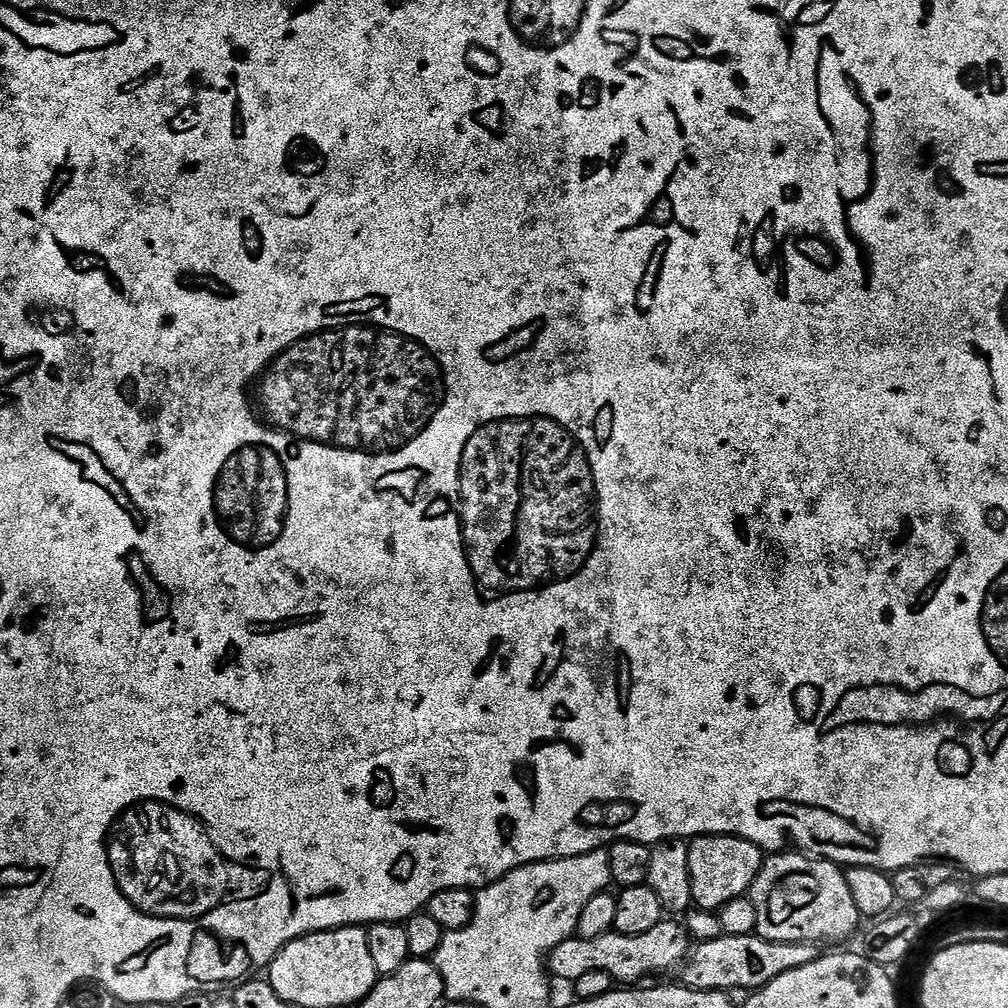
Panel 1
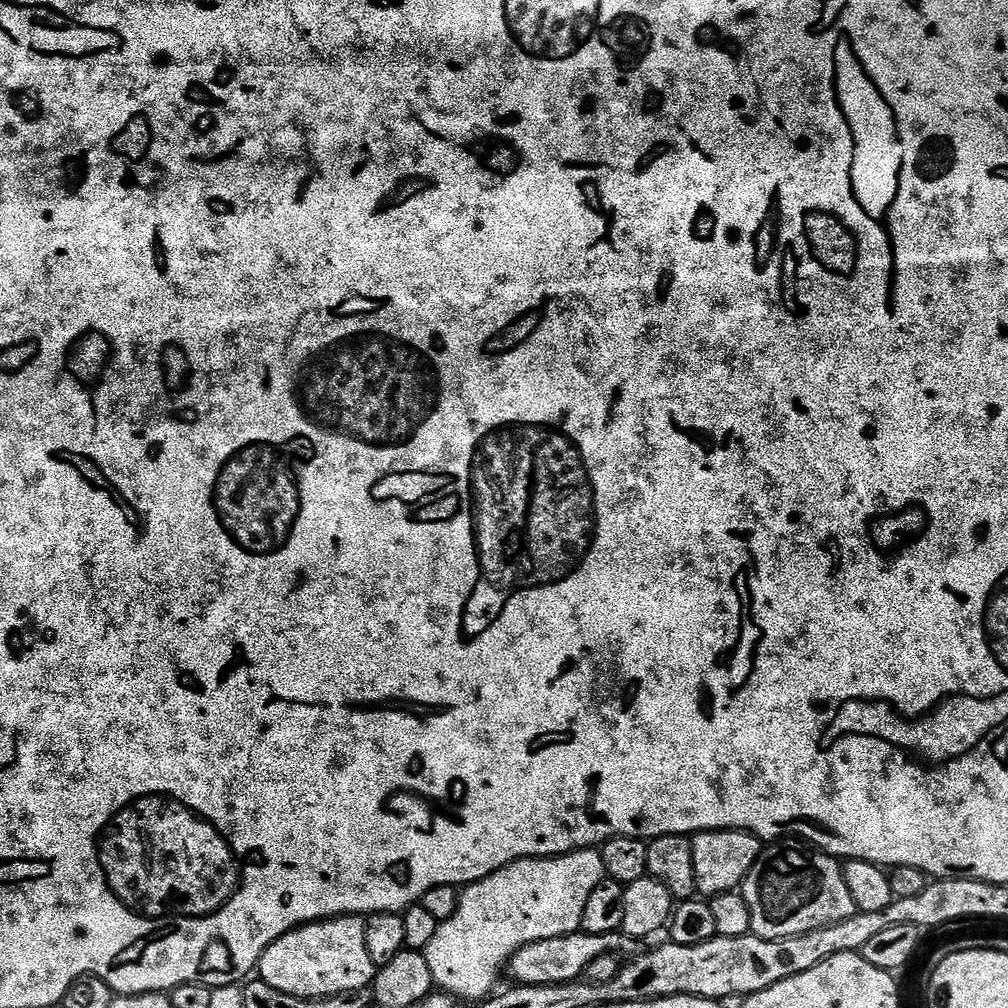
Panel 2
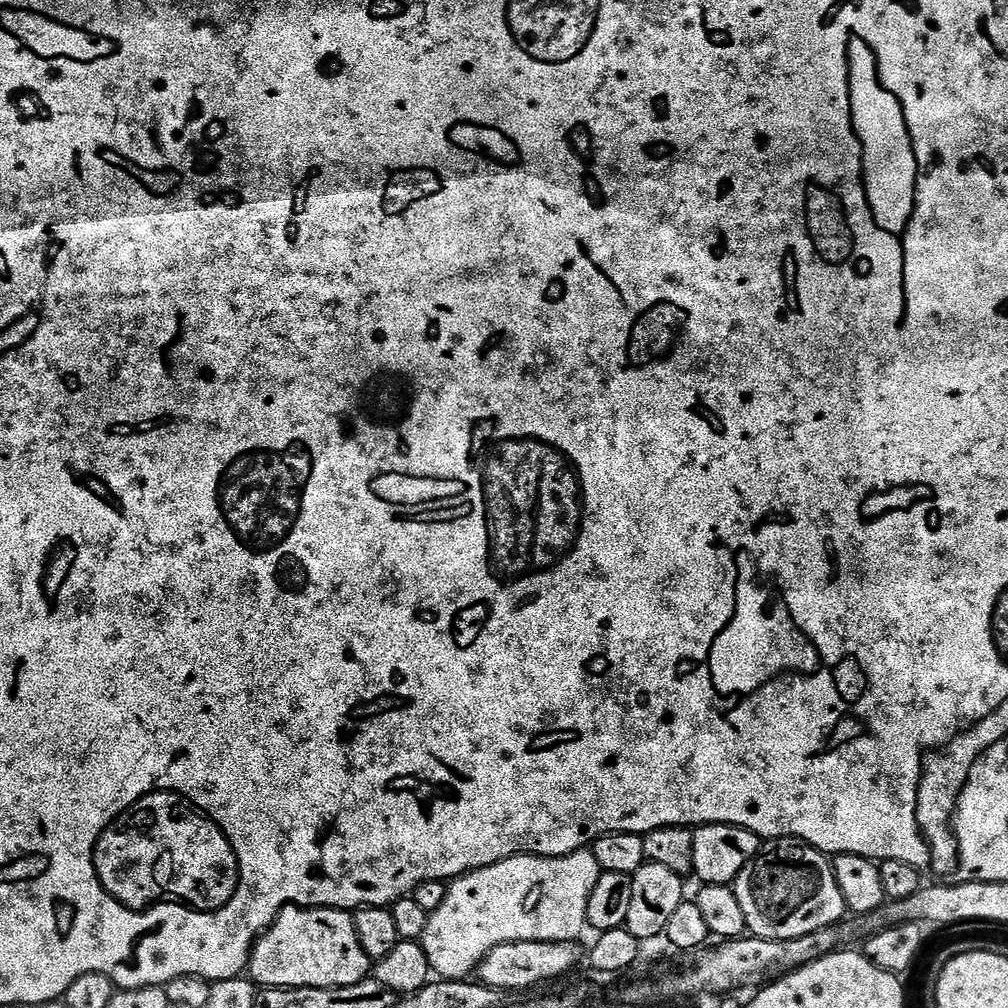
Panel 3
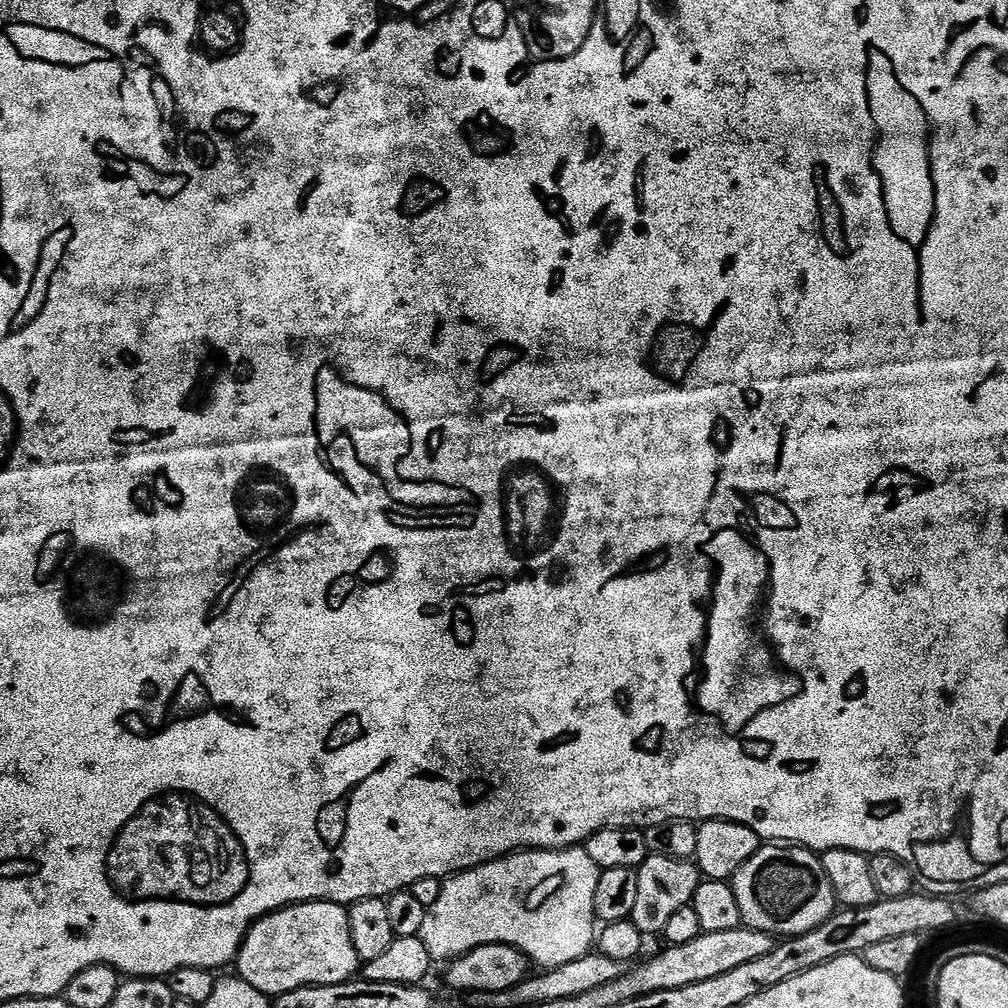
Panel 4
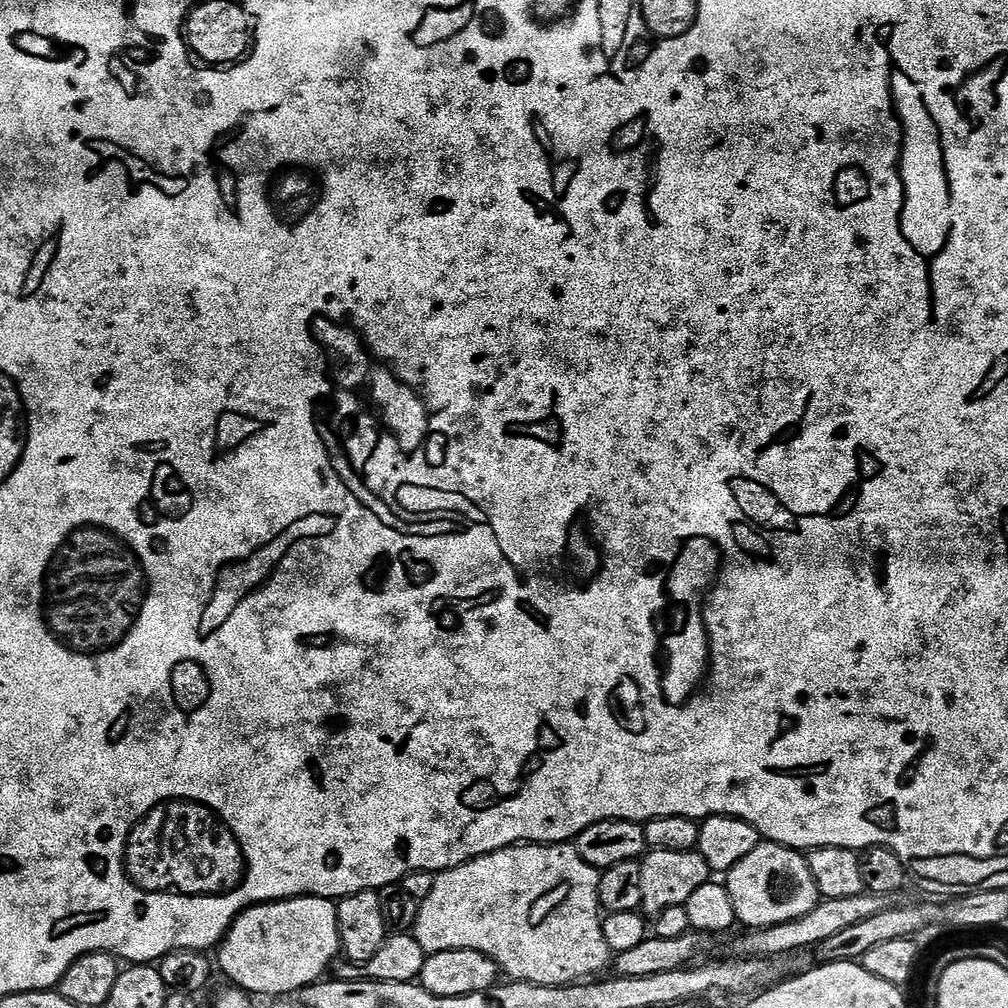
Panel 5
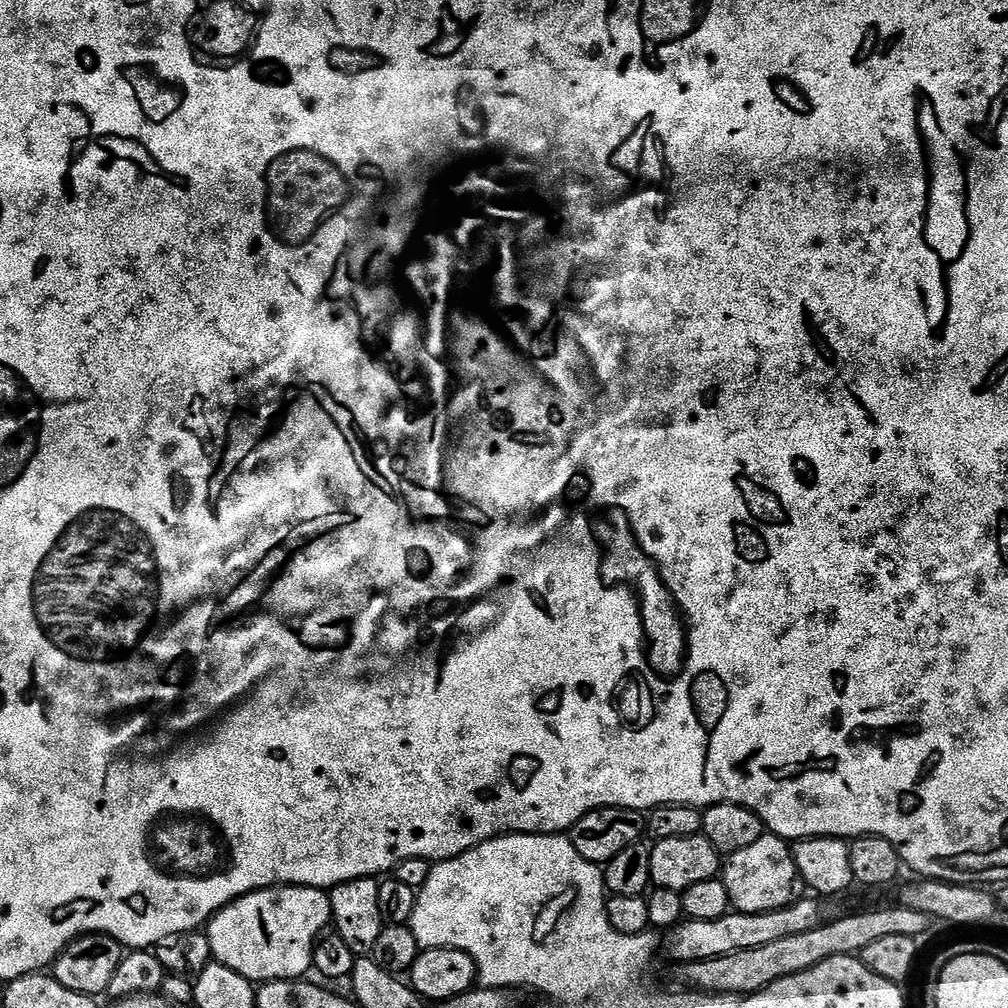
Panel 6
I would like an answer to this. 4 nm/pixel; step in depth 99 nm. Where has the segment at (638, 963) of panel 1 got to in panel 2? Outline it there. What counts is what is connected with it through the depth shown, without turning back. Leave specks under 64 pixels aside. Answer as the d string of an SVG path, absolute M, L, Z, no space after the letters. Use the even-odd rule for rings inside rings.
M586 931L571 932L568 936L546 938L542 942L534 942L522 946L508 961L507 975L513 976L516 984L570 984L583 977L586 966L594 962L594 958L602 958L602 954L611 952L632 958L637 955L637 941L623 931L610 934L590 934Z

